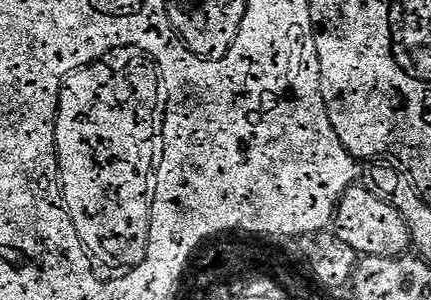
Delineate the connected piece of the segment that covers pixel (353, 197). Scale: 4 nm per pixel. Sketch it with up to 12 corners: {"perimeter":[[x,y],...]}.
{"perimeter":[[361,185],[343,193],[333,232],[361,257],[412,248],[401,215]]}

